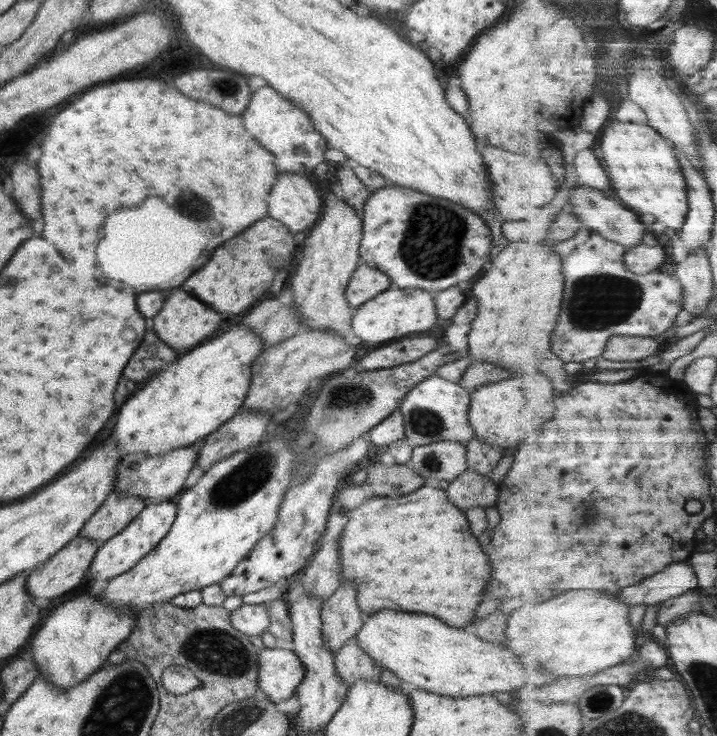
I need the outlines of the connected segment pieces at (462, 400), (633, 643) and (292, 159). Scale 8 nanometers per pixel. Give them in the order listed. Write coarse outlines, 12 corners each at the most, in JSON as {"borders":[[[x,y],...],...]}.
{"borders":[[[436,374],[400,401],[414,446],[475,436],[470,393]],[[572,590],[512,604],[524,664],[588,676],[636,655],[631,604]],[[266,85],[251,93],[246,130],[299,175],[326,161],[310,115]]]}

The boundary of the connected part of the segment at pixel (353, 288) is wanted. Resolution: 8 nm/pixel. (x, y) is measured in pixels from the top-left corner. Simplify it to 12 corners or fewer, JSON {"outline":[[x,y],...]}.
{"outline":[[360,262],[344,295],[358,308],[393,287],[381,270]]}

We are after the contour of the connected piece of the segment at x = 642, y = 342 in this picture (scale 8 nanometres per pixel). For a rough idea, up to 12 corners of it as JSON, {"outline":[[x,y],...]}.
{"outline":[[616,335],[603,356],[640,361],[658,355],[654,337]]}

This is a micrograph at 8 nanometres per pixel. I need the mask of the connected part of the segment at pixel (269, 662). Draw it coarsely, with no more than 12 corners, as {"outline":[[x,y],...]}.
{"outline":[[264,647],[259,688],[270,702],[295,694],[305,670],[292,650]]}

